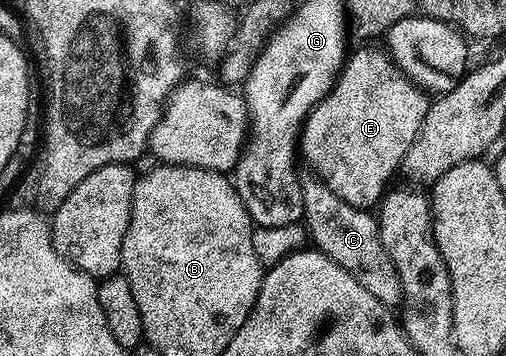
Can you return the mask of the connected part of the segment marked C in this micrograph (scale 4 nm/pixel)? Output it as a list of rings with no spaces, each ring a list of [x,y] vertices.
[[[303,171],[300,179],[304,227],[313,247],[332,258],[332,262],[344,266],[344,270],[356,277],[360,286],[364,286],[364,290],[376,294],[380,302],[384,302],[389,308],[397,309],[403,303],[400,274],[392,258],[388,258],[388,250],[384,250],[380,242],[377,219],[367,209],[344,202],[344,198],[333,192],[322,181],[321,176],[313,171]]]

